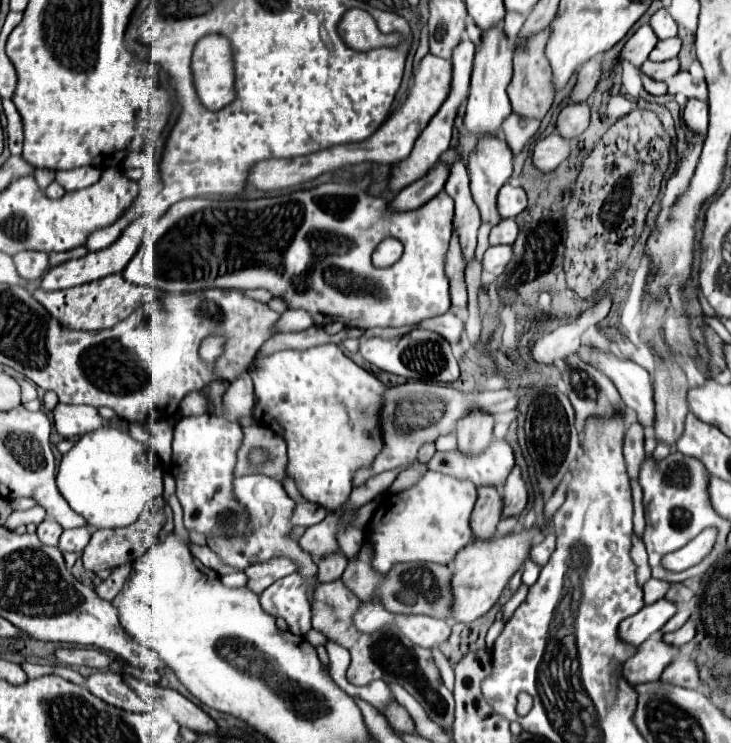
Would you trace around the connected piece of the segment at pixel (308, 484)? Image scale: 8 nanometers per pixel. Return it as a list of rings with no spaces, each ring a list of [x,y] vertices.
[[[335,343],[317,345],[305,351],[279,351],[269,357],[257,357],[249,375],[255,383],[255,411],[253,417],[281,435],[287,441],[289,453],[289,475],[297,481],[299,493],[329,513],[335,513],[343,519],[351,513],[341,513],[341,505],[349,499],[353,489],[353,475],[359,469],[365,469],[373,463],[375,455],[381,451],[381,431],[379,431],[379,411],[385,385],[359,365],[355,365]]]

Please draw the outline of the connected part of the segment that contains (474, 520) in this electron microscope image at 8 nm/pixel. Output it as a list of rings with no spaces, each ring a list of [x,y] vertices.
[[[481,487],[471,517],[473,541],[489,541],[489,537],[495,535],[495,527],[501,519],[501,509],[503,509],[503,499],[499,491],[493,487]]]

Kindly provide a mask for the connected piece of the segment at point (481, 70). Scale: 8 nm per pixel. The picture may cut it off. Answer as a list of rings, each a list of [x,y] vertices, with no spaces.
[[[499,25],[497,29],[487,29],[481,35],[481,43],[475,51],[475,61],[473,61],[473,73],[471,73],[471,87],[469,87],[469,101],[467,101],[467,115],[465,115],[465,127],[473,131],[477,137],[487,135],[487,133],[497,133],[503,119],[513,111],[509,97],[507,97],[507,85],[511,81],[511,41],[507,39],[503,27]]]

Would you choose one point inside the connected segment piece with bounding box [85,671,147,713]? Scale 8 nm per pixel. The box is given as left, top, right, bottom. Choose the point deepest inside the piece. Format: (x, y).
(108, 685)

